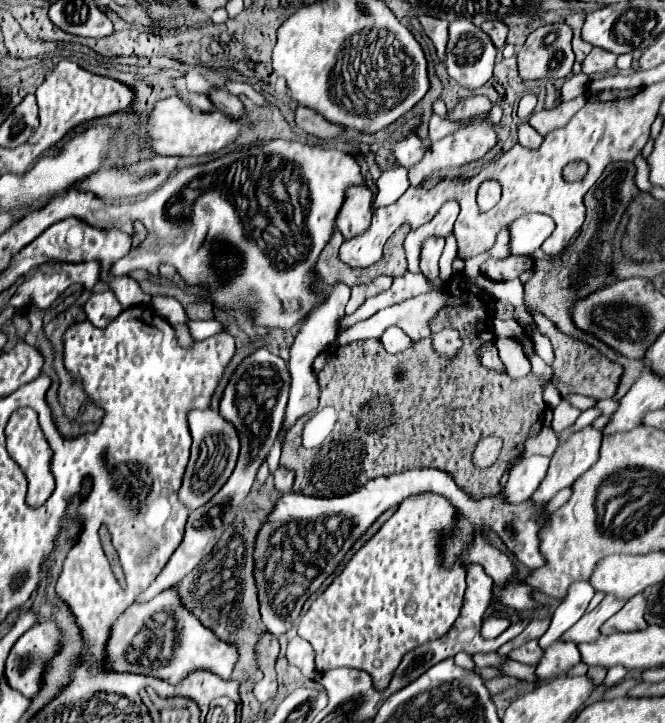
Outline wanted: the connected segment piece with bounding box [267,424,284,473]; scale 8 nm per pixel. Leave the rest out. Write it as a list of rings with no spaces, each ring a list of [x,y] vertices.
[[[284,424],[274,442],[274,446],[269,453],[269,456],[267,457],[267,463],[271,473],[273,473],[279,466],[279,460],[280,460],[281,450],[282,450],[281,435],[282,435],[283,429],[284,429]]]

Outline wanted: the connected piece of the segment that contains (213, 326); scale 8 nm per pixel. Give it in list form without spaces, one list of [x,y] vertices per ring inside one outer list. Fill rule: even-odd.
[[[190,320],[190,322],[186,322],[186,326],[194,340],[206,340],[212,334],[222,332],[222,324],[216,320]]]

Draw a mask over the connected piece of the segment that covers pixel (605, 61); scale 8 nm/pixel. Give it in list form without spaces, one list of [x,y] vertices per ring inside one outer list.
[[[592,48],[592,52],[586,56],[582,62],[582,72],[584,74],[602,74],[608,72],[616,66],[616,58],[612,52],[606,52],[602,48]]]

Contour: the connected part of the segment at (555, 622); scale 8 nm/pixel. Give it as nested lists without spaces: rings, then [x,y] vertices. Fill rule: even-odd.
[[[576,582],[568,588],[566,598],[562,600],[562,604],[556,608],[552,622],[548,626],[548,630],[544,632],[544,636],[538,640],[540,646],[546,650],[552,642],[556,642],[570,626],[574,626],[576,622],[584,615],[588,607],[588,602],[594,596],[594,588],[590,582]]]

